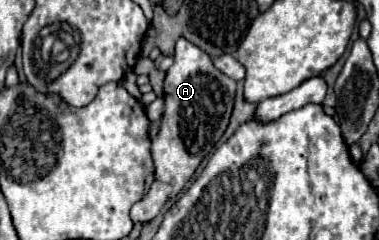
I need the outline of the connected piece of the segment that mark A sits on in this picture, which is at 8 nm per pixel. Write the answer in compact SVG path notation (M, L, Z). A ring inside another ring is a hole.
M187 39L175 45L175 63L165 75L165 113L157 137L151 141L151 157L155 163L155 181L147 195L131 207L131 219L139 223L153 221L171 197L193 177L203 157L225 133L235 97L235 81L213 67L211 57Z

